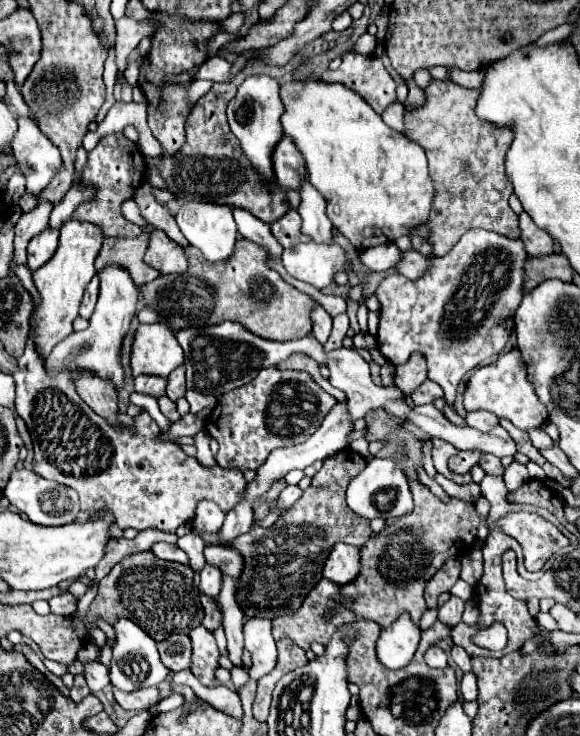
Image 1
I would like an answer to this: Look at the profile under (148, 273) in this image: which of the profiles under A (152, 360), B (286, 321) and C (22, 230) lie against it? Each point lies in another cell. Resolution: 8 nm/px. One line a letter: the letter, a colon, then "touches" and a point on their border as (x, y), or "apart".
A: apart
B: touches (149, 281)
C: apart

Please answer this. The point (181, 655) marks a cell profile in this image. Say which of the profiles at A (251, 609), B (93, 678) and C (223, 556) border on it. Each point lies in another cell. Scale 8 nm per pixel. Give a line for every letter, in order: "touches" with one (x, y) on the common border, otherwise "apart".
A: apart
B: apart
C: apart

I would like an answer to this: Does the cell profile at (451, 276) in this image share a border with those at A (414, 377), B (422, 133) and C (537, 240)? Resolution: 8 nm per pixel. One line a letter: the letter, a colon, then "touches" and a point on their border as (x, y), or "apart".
A: touches (424, 359)
B: touches (476, 228)
C: touches (523, 246)

